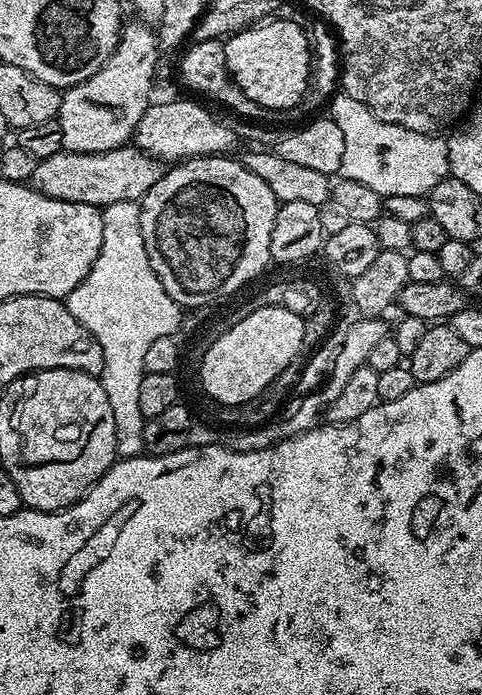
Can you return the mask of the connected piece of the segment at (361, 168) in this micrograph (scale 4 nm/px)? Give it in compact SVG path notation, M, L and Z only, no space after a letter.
M343 94L331 97L330 118L338 122L346 151L342 153L342 166L339 175L345 180L363 182L380 196L394 194L414 194L427 197L432 185L432 138L424 140L426 134L382 122L358 98Z

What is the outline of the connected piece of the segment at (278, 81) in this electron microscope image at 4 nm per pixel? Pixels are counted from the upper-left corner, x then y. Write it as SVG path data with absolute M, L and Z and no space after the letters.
M272 18L261 22L255 28L247 28L244 32L236 32L223 41L224 57L228 67L228 75L233 84L260 108L283 110L294 106L303 98L310 87L310 77L314 71L314 52L310 47L310 36L303 27L287 18Z

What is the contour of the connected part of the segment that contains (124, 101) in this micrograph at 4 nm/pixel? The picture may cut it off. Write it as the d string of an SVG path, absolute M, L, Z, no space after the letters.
M125 23L114 54L94 74L73 88L63 89L59 121L62 126L63 151L105 152L125 147L135 137L136 127L152 96L152 79L156 76L158 36L147 23Z

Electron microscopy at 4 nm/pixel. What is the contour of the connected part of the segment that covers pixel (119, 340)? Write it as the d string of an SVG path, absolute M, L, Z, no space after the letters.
M110 202L100 213L102 218L102 250L90 266L90 274L66 298L70 314L94 334L102 346L104 368L100 381L106 390L110 410L114 410L114 434L117 457L139 456L144 452L144 422L146 417L138 406L142 378L146 366L146 350L158 338L179 333L180 305L162 290L150 257L146 254L146 241L142 239L140 205L130 202Z

